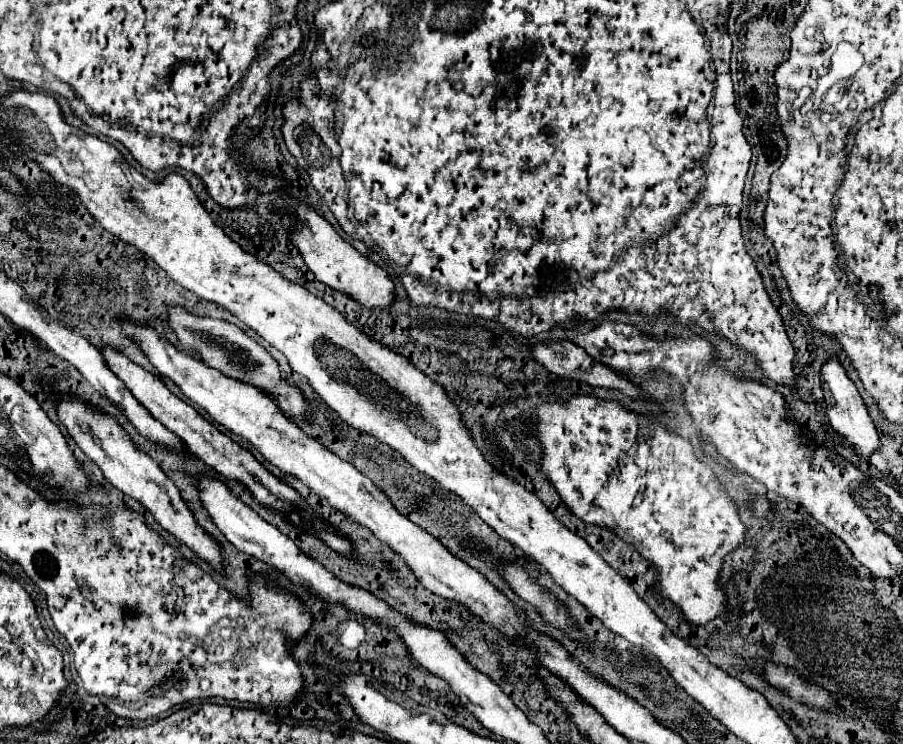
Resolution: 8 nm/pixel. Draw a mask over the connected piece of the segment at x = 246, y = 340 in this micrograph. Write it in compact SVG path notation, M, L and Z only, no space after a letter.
M170 307L170 327L174 329L180 343L186 349L200 353L200 357L206 365L216 367L218 371L222 371L228 377L236 377L244 383L252 383L252 385L268 391L276 399L278 409L286 417L298 417L298 415L306 413L306 401L304 401L300 389L296 385L284 381L282 371L280 371L278 363L274 361L274 357L264 347L260 347L254 339L250 339L244 331L240 331L236 325L220 321L220 319L194 317L188 311L184 311L182 307Z

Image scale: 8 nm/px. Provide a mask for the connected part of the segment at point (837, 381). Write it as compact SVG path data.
M832 355L820 369L820 379L822 379L822 391L824 391L824 401L828 403L826 409L828 409L828 417L830 417L830 425L842 435L848 439L850 445L854 445L856 453L860 457L870 457L874 453L874 449L880 447L880 439L878 439L878 433L876 433L876 427L866 411L866 405L856 389L856 385L848 379L844 367L840 365L838 357Z

